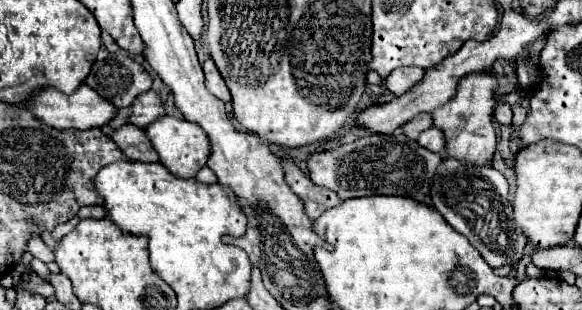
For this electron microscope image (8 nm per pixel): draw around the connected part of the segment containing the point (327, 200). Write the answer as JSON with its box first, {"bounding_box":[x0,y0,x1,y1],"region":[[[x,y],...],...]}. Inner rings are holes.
{"bounding_box":[282,158,340,220],"region":[[[282,158],[282,168],[284,168],[284,178],[286,184],[292,188],[292,192],[304,202],[304,210],[310,220],[316,220],[324,210],[340,204],[340,196],[332,192],[330,188],[322,188],[314,184],[290,158]]]}

